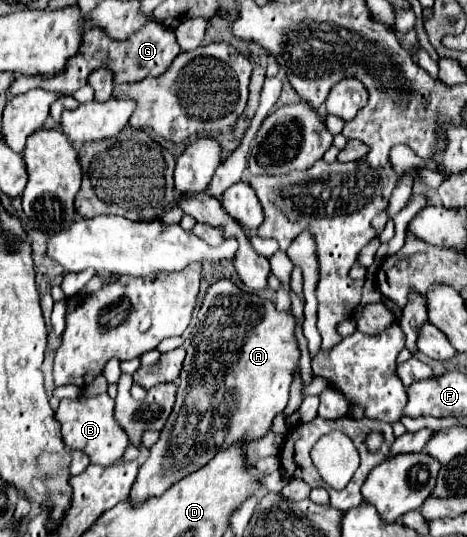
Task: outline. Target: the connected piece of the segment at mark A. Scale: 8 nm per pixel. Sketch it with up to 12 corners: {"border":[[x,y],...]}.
{"border":[[206,289],[174,409],[132,501],[288,405],[296,317]]}

